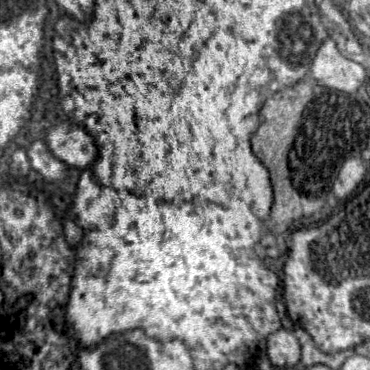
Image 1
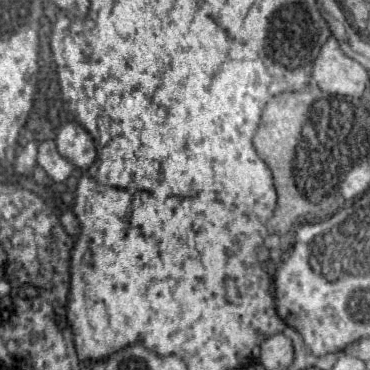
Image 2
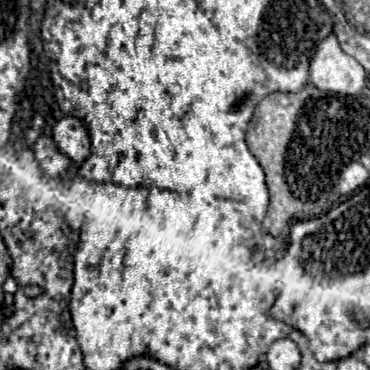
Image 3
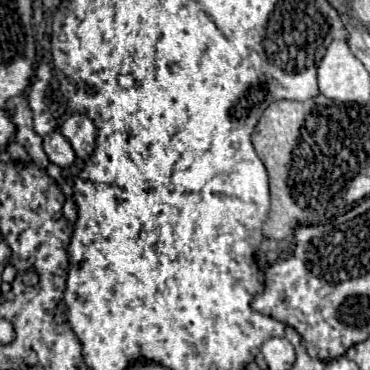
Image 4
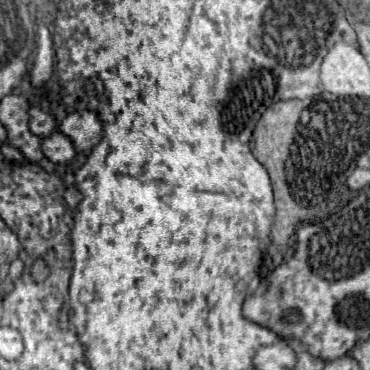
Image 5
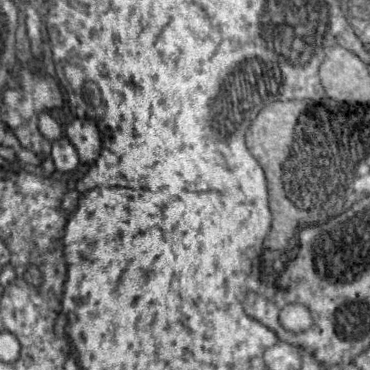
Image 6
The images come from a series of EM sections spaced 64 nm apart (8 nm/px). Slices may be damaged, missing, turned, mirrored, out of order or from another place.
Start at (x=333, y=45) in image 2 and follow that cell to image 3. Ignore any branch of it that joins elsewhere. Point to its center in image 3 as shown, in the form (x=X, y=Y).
(x=332, y=70)

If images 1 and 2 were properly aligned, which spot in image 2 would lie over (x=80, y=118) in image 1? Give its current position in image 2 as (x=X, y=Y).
(x=82, y=125)

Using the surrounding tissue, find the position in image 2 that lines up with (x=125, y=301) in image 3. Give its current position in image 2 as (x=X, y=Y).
(x=119, y=298)

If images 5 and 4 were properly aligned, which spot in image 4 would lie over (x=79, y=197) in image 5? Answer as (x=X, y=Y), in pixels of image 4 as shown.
(x=77, y=204)

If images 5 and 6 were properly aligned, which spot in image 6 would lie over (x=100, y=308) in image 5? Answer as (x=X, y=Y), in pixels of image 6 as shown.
(x=97, y=316)

